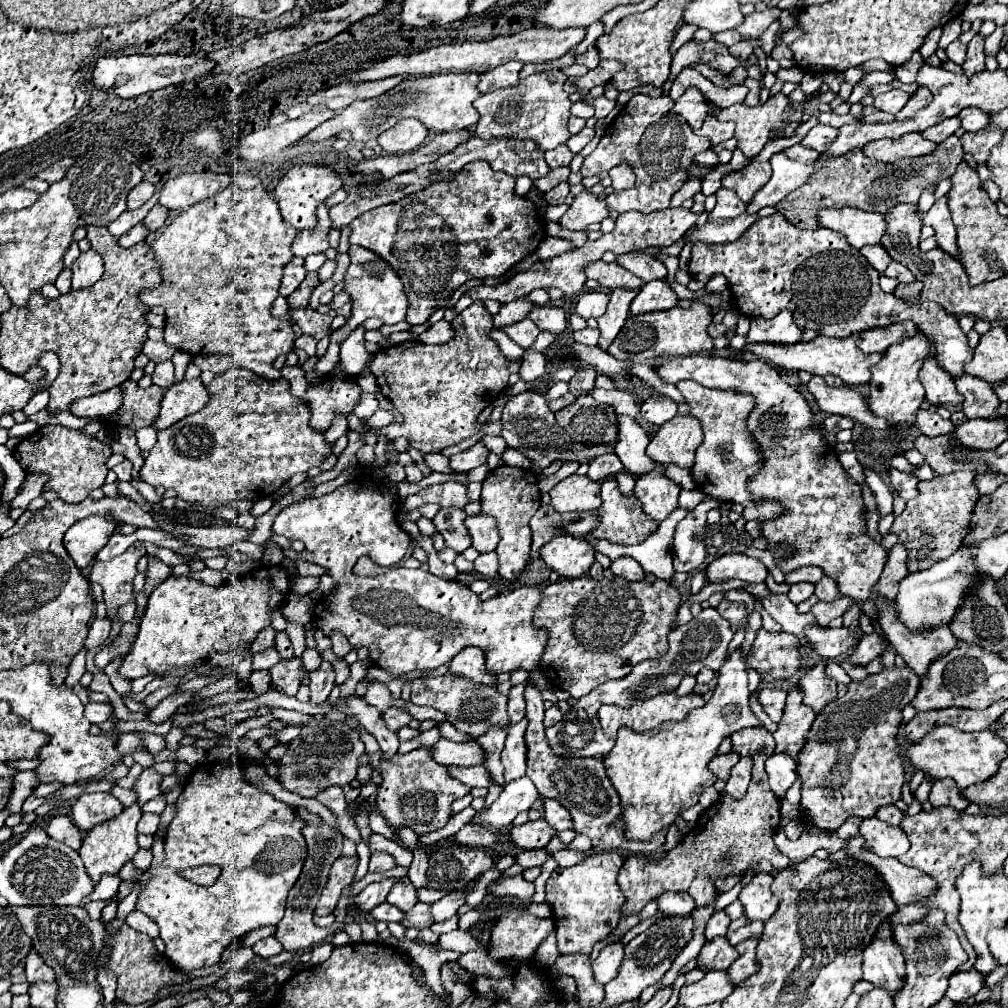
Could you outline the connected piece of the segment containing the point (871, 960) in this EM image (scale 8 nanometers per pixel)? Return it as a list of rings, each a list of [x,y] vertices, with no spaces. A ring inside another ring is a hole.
[[[882,921],[878,927],[874,939],[866,949],[862,951],[862,973],[866,981],[872,981],[872,985],[886,987],[890,995],[896,993],[896,987],[900,987],[904,979],[904,957],[898,947],[898,943],[892,937],[892,925],[888,921]]]

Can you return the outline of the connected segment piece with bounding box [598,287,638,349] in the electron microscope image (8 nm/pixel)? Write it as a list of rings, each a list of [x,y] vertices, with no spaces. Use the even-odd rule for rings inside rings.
[[[624,287],[612,289],[606,313],[598,317],[598,329],[602,333],[600,343],[598,343],[600,349],[608,349],[610,343],[614,341],[614,337],[624,327],[624,321],[630,313],[630,303],[636,295],[638,295],[638,289],[624,289]]]

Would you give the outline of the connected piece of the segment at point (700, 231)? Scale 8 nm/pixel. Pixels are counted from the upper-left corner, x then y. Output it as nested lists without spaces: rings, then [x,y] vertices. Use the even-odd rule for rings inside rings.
[[[742,213],[738,219],[730,219],[730,221],[708,221],[704,227],[690,227],[682,241],[684,243],[728,243],[728,241],[734,241],[738,239],[754,221],[758,219],[758,215],[750,215],[750,213]]]

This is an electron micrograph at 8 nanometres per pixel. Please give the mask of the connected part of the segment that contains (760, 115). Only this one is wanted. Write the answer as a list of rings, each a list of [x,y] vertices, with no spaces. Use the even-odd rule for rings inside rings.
[[[776,93],[776,95],[768,97],[764,103],[758,103],[756,107],[748,107],[744,103],[736,103],[736,105],[726,107],[726,109],[722,109],[718,113],[718,121],[734,121],[736,123],[738,149],[750,159],[756,157],[762,151],[762,147],[768,143],[772,129],[776,129],[782,137],[788,137],[800,125],[800,119],[802,119],[802,103],[794,105],[784,93]],[[786,107],[788,107],[788,115],[786,115]]]

